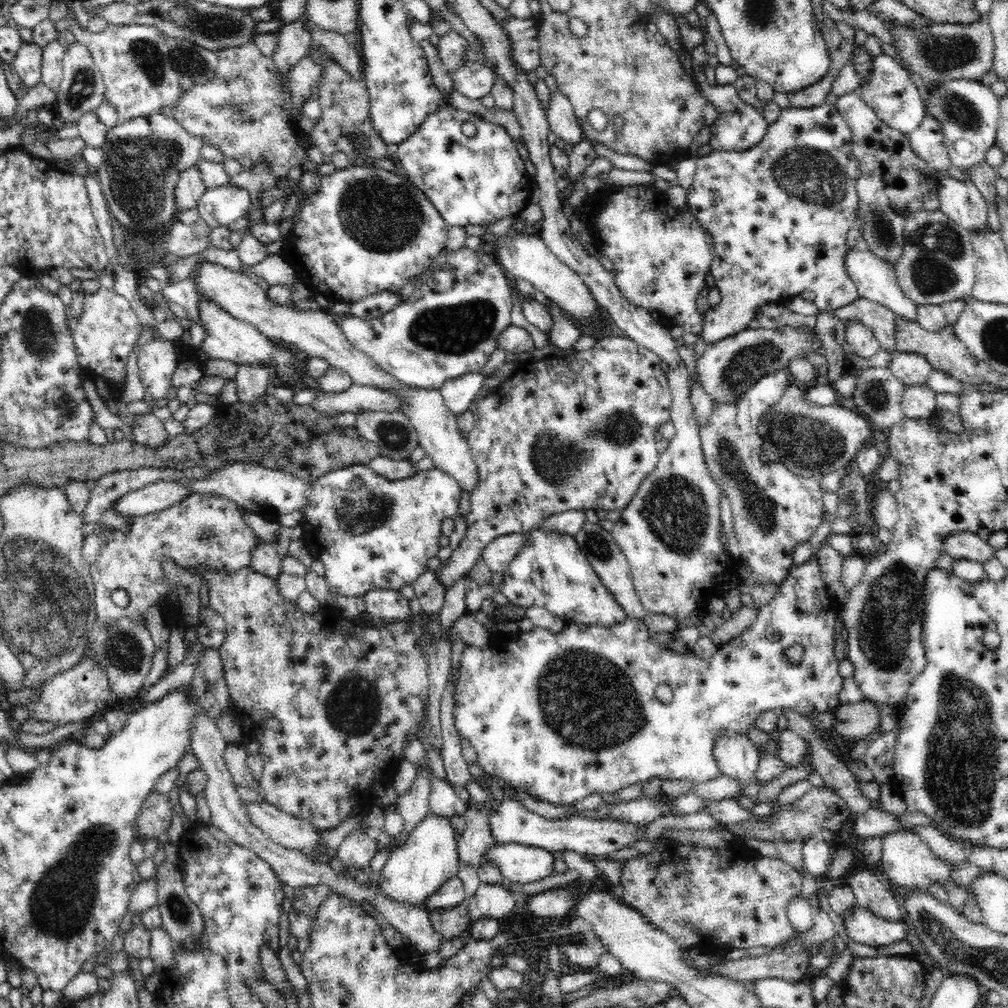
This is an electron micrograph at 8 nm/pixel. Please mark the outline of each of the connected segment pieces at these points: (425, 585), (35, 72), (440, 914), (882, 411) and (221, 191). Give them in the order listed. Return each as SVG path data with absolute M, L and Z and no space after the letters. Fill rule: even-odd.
M431 569L424 571L412 584L416 598L420 602L422 614L440 614L443 608L447 588L438 581L436 572Z
M23 42L14 58L14 72L20 76L23 83L32 88L36 83L41 83L43 50L35 42Z
M464 899L458 906L451 909L432 910L429 912L429 919L434 930L444 941L460 937L470 926L468 901Z
M888 367L862 370L851 399L855 410L868 416L874 429L886 430L905 419L902 401L907 388Z
M228 183L207 189L198 200L196 212L213 229L244 217L250 207L251 194L248 190Z

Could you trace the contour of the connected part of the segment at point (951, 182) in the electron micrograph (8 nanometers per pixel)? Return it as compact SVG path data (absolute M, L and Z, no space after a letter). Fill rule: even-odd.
M948 171L935 174L939 209L971 232L984 232L990 229L987 221L987 201L974 183L958 180L948 175Z

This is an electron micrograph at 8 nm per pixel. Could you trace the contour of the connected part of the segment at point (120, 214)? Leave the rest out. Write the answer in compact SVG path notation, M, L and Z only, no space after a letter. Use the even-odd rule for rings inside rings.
M161 113L120 122L108 130L107 138L102 146L104 162L95 170L95 173L102 185L109 211L119 226L132 232L133 236L144 236L149 240L158 238L162 231L167 230L178 213L174 190L179 176L184 170L197 164L201 158L202 146L204 146L204 139L195 138L172 117L169 118Z

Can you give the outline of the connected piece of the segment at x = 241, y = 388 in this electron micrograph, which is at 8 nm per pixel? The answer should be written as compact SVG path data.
M239 365L234 377L238 387L237 402L252 404L266 394L266 385L272 374L274 374L274 367L270 365Z

